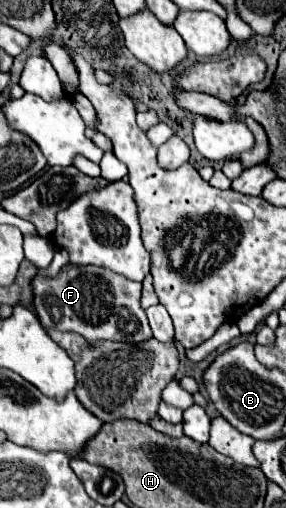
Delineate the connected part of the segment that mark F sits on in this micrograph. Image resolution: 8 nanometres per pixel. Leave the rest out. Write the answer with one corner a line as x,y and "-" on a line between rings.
65,265
55,277
37,275
33,281
33,303
43,327
55,327
61,331
73,331
87,341
129,341
141,343
151,335
145,311
139,305
141,283
113,273
105,267
81,267

